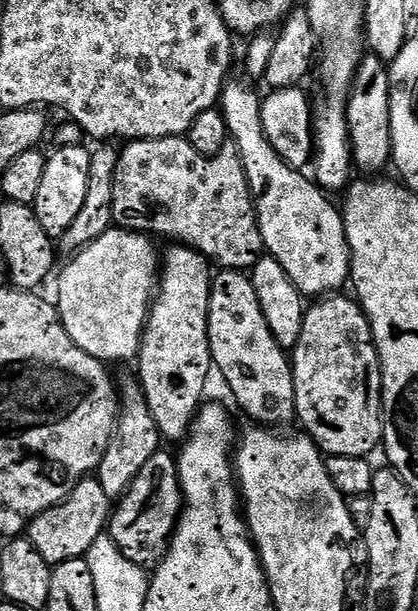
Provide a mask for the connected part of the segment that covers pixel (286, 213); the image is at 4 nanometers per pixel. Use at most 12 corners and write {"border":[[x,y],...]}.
{"border":[[262,98],[219,108],[268,256],[306,299],[346,288],[340,208],[271,147]]}

